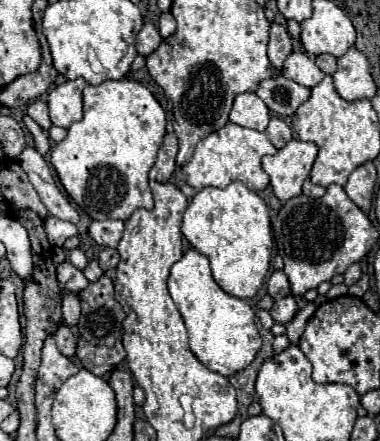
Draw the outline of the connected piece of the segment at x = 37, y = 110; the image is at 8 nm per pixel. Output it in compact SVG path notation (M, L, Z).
M36 99L36 101L32 101L30 105L28 105L28 117L30 119L34 119L44 131L48 131L50 127L52 127L52 121L50 121L50 117L48 117L48 105L42 101L42 99Z

